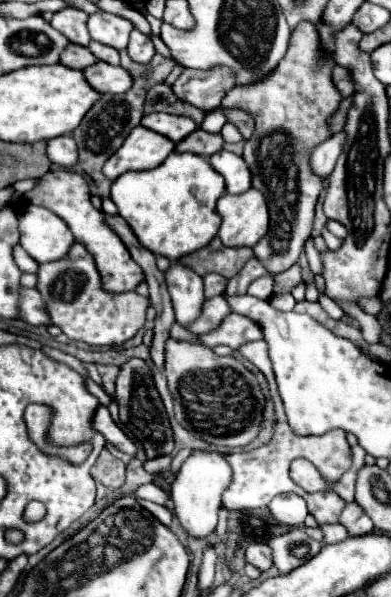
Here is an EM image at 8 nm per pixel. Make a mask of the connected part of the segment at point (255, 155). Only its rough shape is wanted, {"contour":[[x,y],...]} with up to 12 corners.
{"contour":[[298,23],[264,81],[220,105],[252,111],[244,145],[270,231],[272,275],[312,233],[324,179],[312,149],[342,101],[314,23]]}

